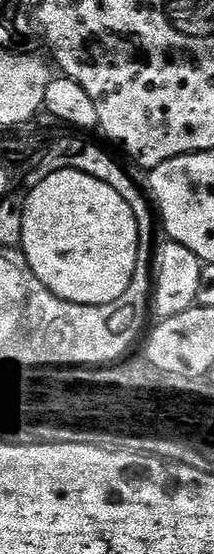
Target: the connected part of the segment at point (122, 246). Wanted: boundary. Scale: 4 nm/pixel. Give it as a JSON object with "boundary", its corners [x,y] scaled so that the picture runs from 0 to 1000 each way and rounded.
{"boundary":[[[257,307],[229,312],[159,343],[121,348],[112,374],[107,415],[89,449],[131,469],[164,498],[243,531],[318,545],[388,551],[519,549],[537,542],[556,542],[556,534],[575,534],[575,527],[589,527],[636,495],[636,464],[650,462],[654,448],[650,404],[631,404],[631,383],[612,383],[612,368],[593,368],[593,361],[575,361],[575,354],[556,354],[556,347],[537,347],[537,339],[519,339],[519,332],[481,332],[481,325],[444,325],[444,318],[425,318],[407,310]]]}

